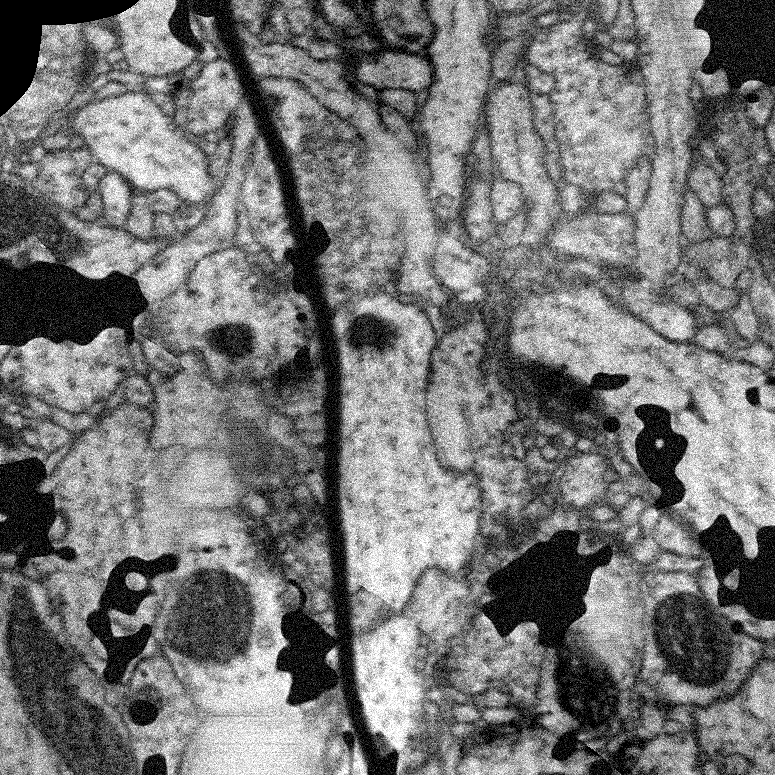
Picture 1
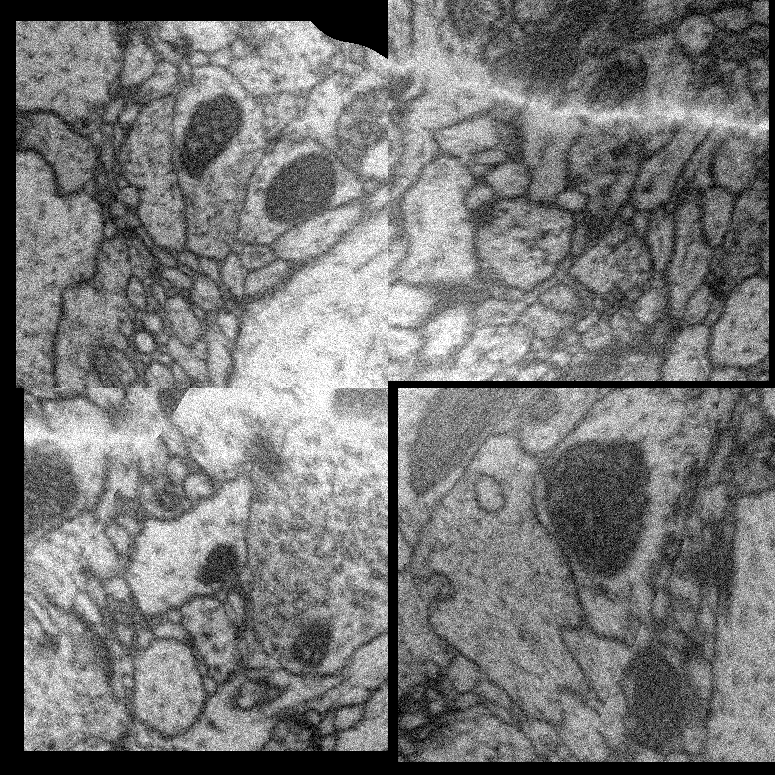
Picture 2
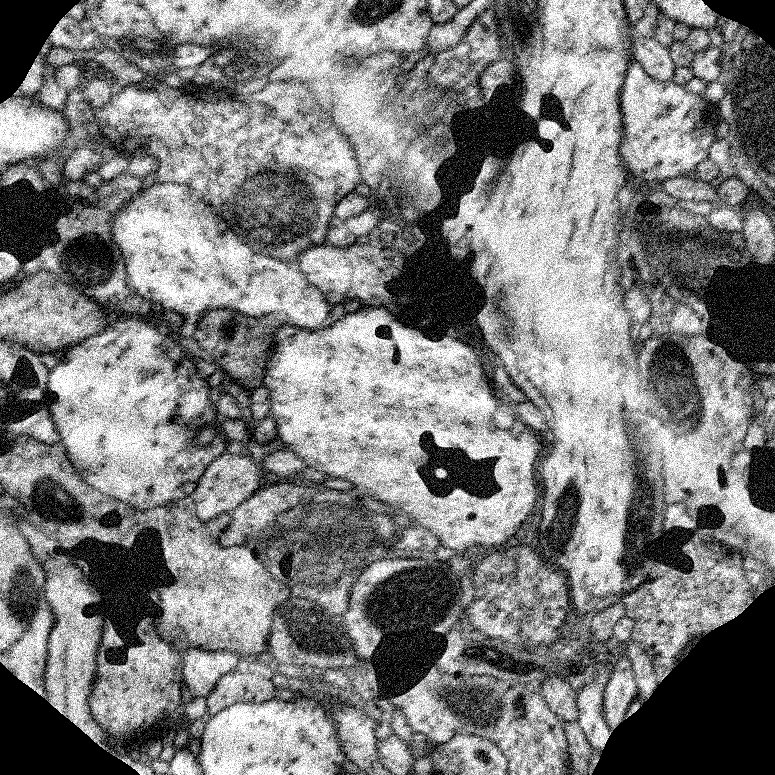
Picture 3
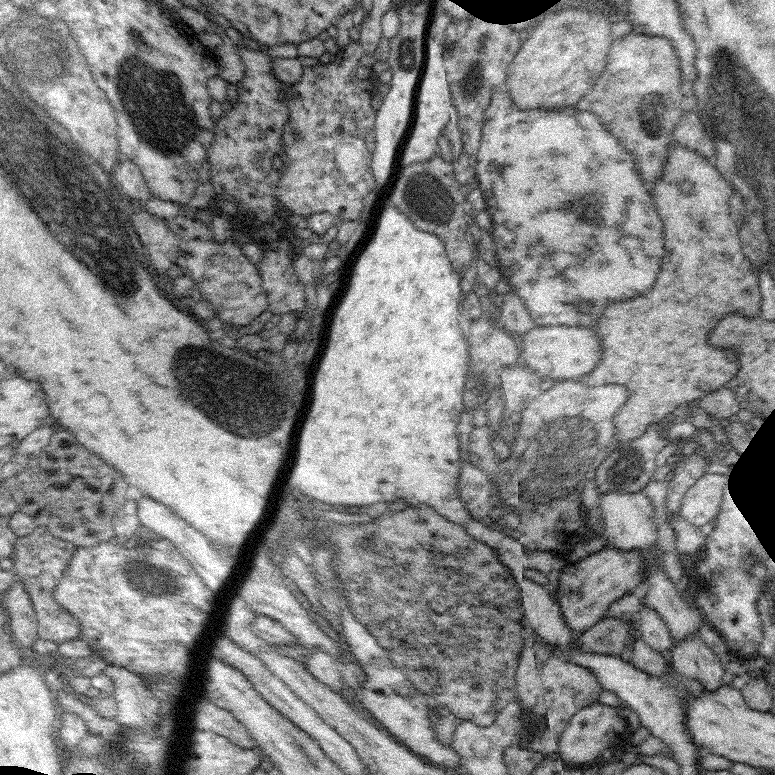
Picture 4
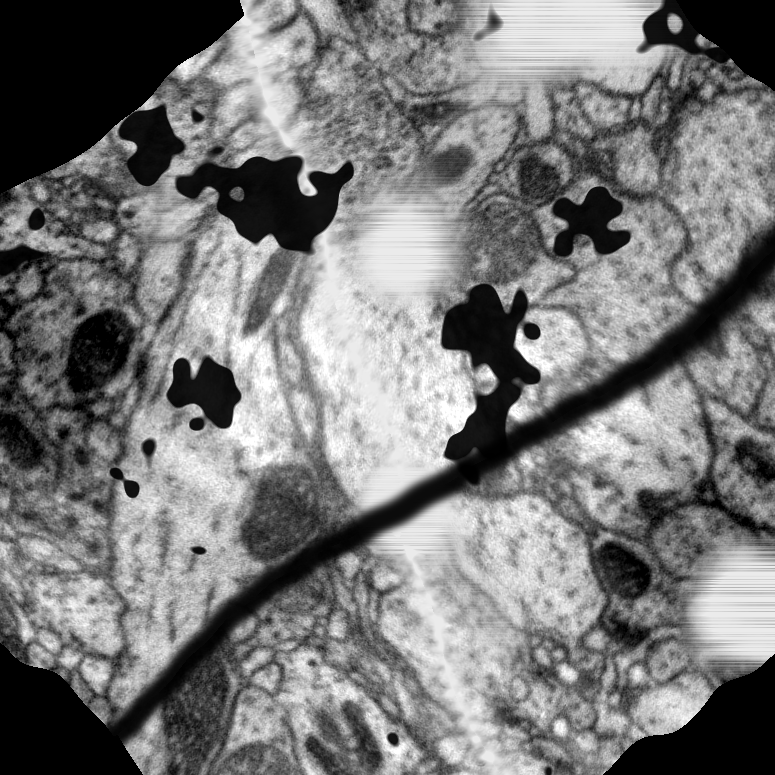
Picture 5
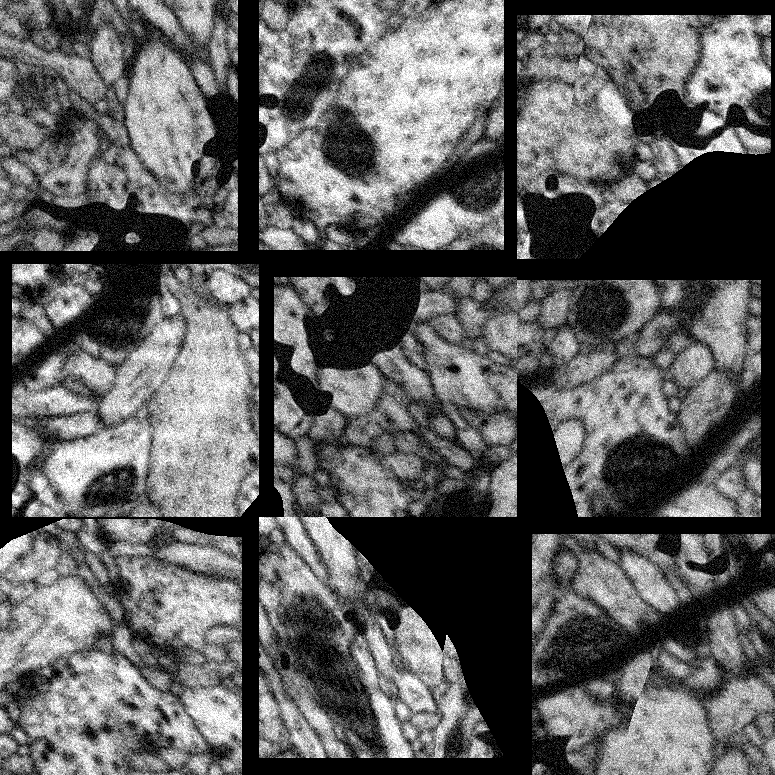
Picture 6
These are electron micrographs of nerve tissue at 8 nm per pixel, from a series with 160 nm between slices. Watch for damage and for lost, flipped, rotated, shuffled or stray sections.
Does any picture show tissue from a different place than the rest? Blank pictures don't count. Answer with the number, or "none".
6

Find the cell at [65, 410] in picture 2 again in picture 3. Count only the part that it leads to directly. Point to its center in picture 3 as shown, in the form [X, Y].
[230, 688]

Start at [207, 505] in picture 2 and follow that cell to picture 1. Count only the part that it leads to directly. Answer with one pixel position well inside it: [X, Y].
[126, 132]

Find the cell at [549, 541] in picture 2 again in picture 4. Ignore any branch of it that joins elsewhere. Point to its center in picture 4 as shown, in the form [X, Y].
[657, 344]

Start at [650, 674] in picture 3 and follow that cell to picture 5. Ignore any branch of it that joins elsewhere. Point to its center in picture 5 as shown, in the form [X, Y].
[234, 108]

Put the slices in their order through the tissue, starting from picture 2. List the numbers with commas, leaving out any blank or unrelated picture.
2, 1, 4, 5, 3

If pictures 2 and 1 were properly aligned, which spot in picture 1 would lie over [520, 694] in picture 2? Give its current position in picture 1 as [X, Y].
[113, 445]

